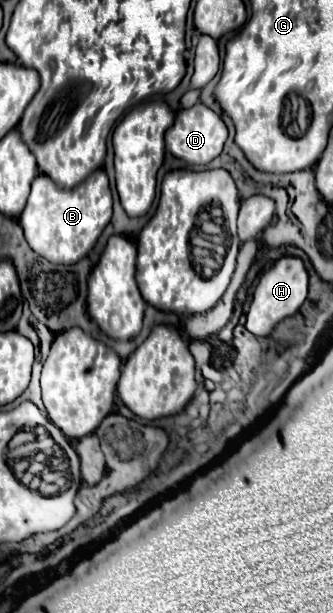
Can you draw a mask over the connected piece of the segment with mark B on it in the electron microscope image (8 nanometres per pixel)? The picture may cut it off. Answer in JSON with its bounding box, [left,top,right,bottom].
[20,170,112,264]

